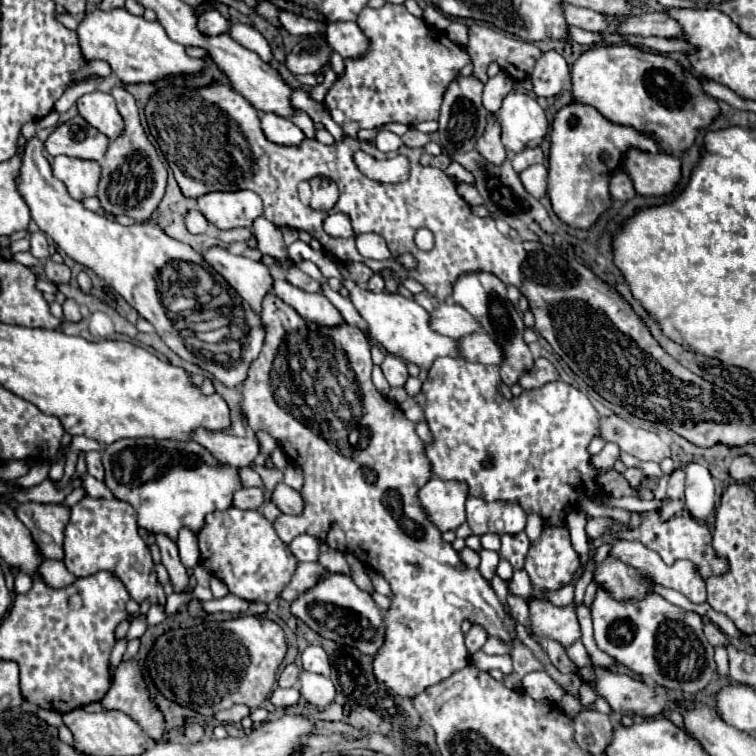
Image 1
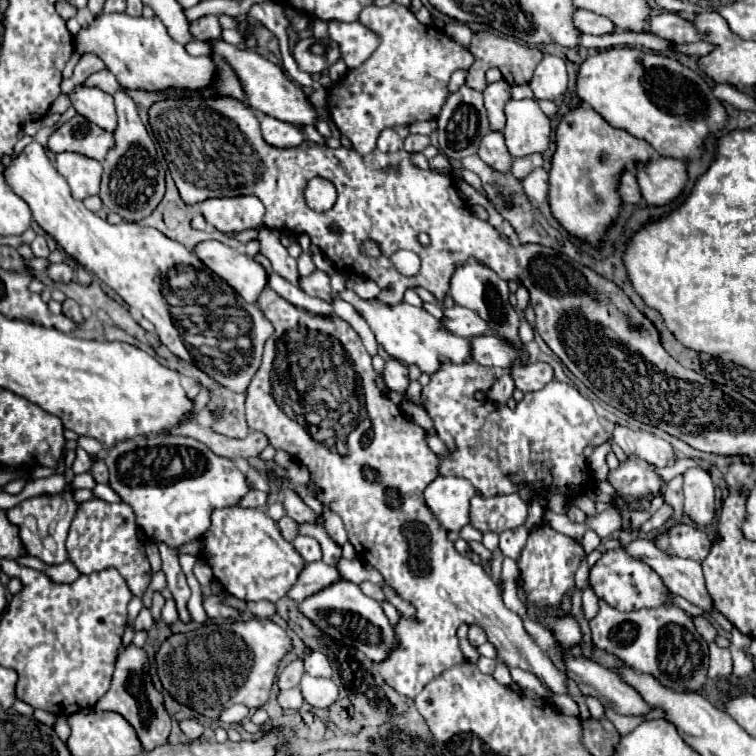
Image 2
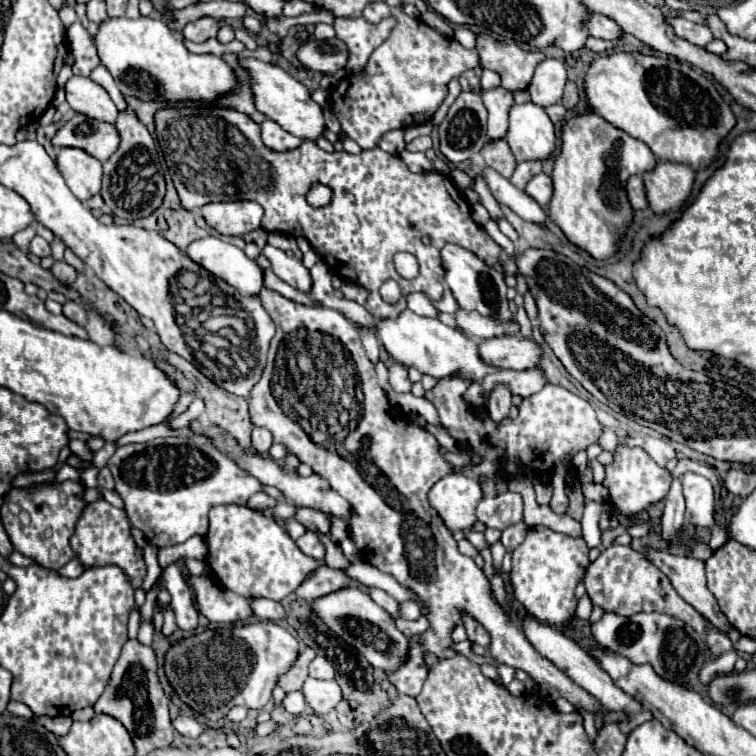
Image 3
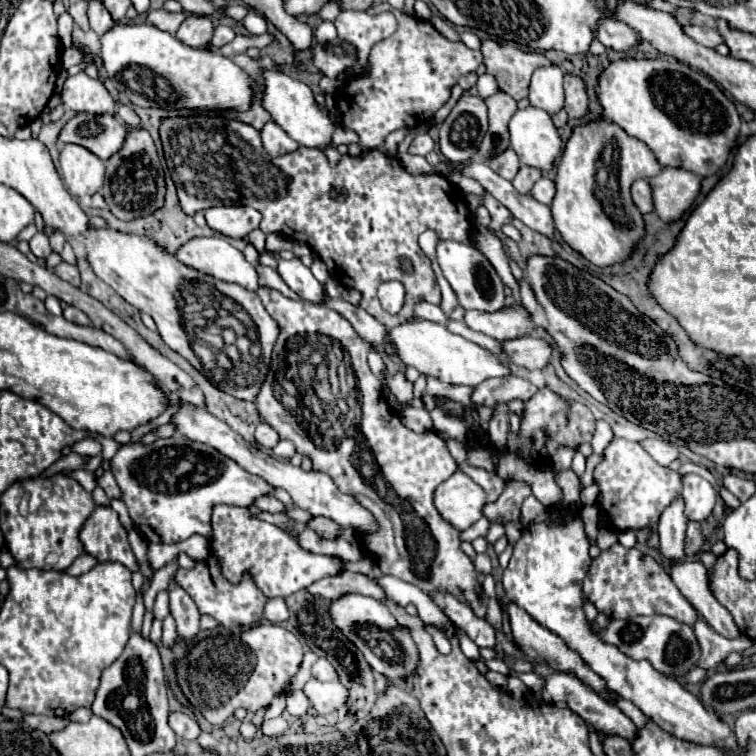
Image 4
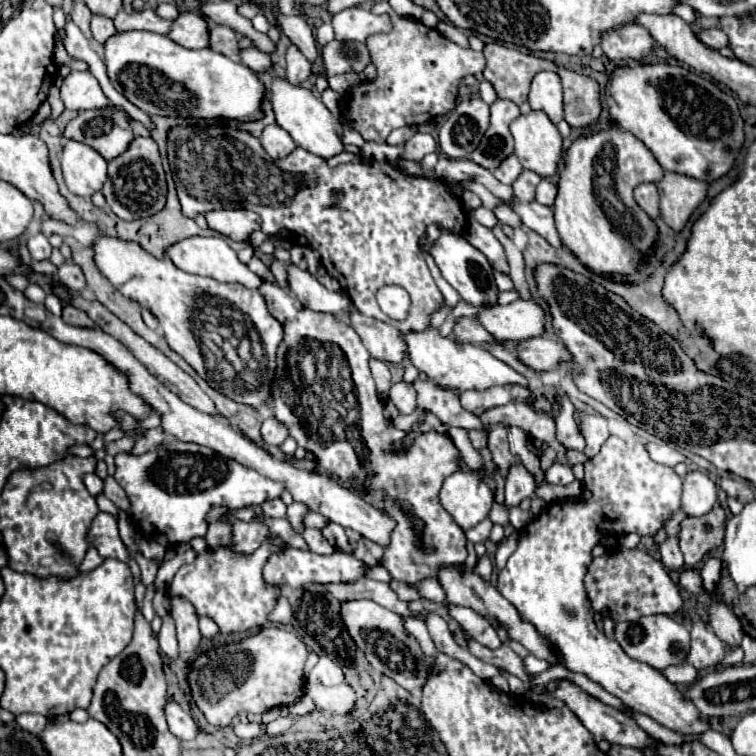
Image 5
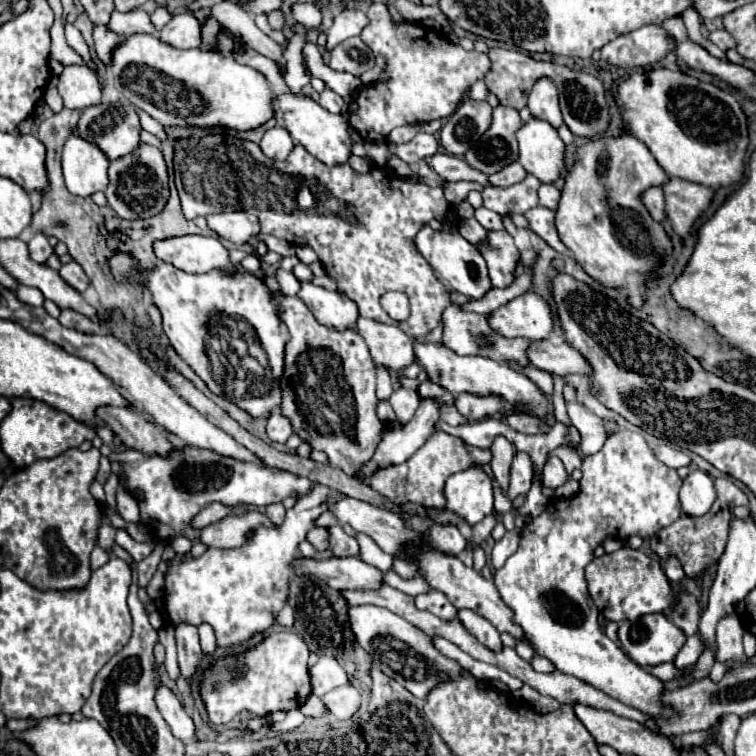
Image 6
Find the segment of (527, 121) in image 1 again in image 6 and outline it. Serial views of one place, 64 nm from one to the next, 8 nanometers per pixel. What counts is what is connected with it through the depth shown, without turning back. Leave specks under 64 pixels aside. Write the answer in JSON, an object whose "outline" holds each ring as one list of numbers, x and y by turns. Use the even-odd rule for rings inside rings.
{"outline":[[532,118,528,124,522,124,516,136,520,142,518,162,524,166,524,170,536,176,542,184,552,184,558,180,564,168,566,146,556,128,546,120]]}

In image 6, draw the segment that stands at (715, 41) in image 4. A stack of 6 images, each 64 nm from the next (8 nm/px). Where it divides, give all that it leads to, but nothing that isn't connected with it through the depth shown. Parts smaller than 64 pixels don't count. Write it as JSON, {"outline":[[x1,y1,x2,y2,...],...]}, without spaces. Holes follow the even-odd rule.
{"outline":[[714,30,714,32,710,32,710,40,712,40,720,50,724,50,724,52,738,46,738,40,736,40,734,36,730,36,726,30]]}

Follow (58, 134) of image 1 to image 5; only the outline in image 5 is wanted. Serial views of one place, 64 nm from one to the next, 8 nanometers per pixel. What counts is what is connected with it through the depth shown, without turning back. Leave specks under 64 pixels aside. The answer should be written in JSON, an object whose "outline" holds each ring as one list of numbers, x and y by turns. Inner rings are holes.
{"outline":[[112,104,98,110,82,110,66,126,64,136,92,146,106,160,114,160,116,156,126,152,130,140,134,140,130,114]]}

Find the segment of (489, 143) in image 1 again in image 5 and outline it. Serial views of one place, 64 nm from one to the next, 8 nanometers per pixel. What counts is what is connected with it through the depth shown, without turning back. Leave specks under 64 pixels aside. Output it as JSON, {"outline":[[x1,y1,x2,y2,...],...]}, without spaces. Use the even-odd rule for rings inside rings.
{"outline":[[509,156,494,170,494,176,504,182,504,184,512,184,514,178,518,178,520,174,520,162,516,156]]}

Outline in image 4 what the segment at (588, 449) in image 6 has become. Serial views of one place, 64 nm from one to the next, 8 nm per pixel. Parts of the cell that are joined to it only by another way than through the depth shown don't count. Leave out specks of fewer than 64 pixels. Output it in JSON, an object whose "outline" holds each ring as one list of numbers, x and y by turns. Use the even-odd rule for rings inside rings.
{"outline":[[596,420,594,434,592,434,592,440,590,440,592,452,594,452,594,454,602,454,602,450,610,444,612,438,614,438,614,434,612,434,608,422,606,422,606,420]]}

